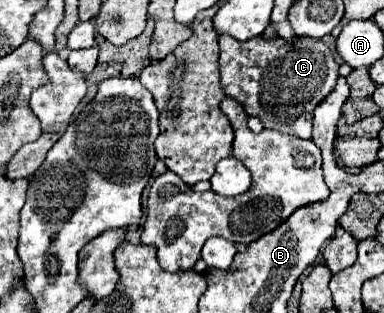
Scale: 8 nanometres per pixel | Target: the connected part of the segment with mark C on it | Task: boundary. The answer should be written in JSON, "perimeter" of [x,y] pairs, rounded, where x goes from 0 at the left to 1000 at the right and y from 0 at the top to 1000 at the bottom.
{"perimeter":[[[578,115],[573,160],[573,236],[589,307],[615,313],[651,371],[672,371],[688,409],[776,441],[813,435],[818,345],[870,288],[880,249],[880,198],[844,134],[771,121],[760,141],[745,141],[734,121],[693,134],[682,115],[615,134]]]}

